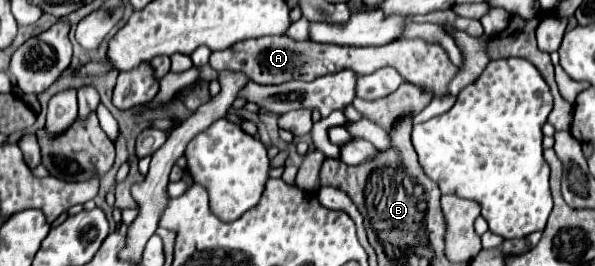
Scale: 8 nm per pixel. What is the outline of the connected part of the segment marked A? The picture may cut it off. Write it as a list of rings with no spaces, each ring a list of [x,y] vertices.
[[[263,36],[251,38],[229,46],[227,50],[211,52],[209,64],[219,70],[239,70],[245,72],[257,84],[283,84],[291,80],[315,80],[323,74],[333,74],[339,70],[355,70],[357,74],[371,74],[383,66],[393,66],[397,72],[413,84],[433,90],[435,96],[447,94],[447,84],[455,76],[457,68],[451,64],[447,52],[437,44],[427,44],[423,40],[395,40],[383,46],[335,46],[317,42],[297,42],[287,36]]]

